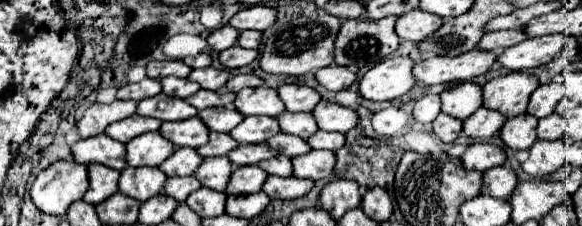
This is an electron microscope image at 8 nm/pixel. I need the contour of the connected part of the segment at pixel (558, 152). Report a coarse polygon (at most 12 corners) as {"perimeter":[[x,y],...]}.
{"perimeter":[[536,141],[522,169],[546,177],[566,163],[566,141]]}

